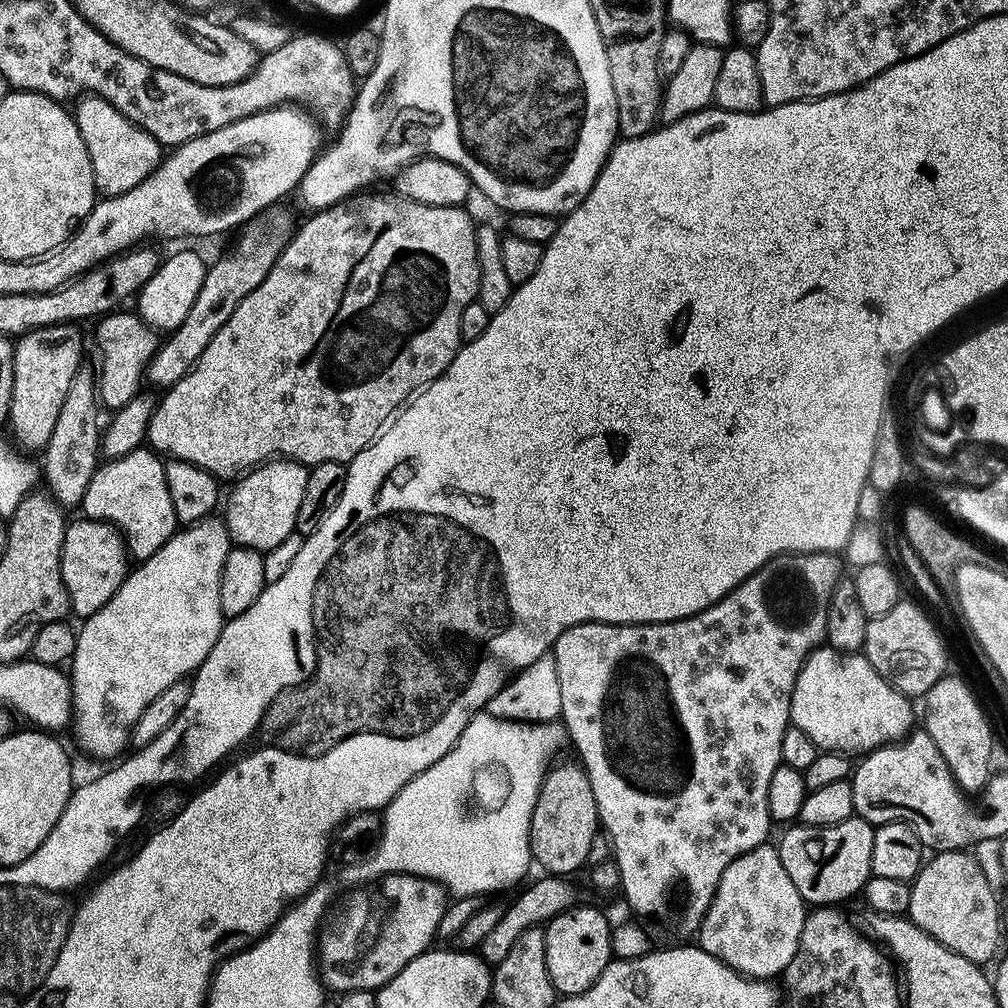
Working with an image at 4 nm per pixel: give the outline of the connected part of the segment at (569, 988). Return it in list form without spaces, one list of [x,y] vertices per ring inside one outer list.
[[[568,908],[548,921],[544,928],[545,964],[550,982],[561,997],[582,994],[590,990],[594,982],[598,982],[602,970],[606,970],[609,960],[614,956],[612,934],[613,929],[608,926],[607,918],[596,908]]]

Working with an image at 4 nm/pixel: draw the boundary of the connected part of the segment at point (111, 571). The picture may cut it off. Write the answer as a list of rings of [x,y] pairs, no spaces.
[[[79,519],[73,524],[71,521],[64,529],[60,569],[69,609],[73,613],[77,612],[80,618],[87,618],[102,610],[102,606],[114,598],[129,574],[130,557],[124,538],[114,525],[101,520]]]

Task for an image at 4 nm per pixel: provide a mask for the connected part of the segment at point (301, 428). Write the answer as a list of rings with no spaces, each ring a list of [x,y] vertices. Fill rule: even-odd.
[[[368,194],[342,200],[334,206],[321,208],[315,214],[309,215],[312,217],[293,231],[291,240],[281,251],[281,256],[274,262],[266,278],[238,302],[229,320],[217,330],[196,364],[178,383],[159,397],[153,416],[149,420],[146,439],[157,453],[196,464],[221,481],[231,481],[239,477],[242,470],[251,469],[267,461],[273,454],[279,454],[283,459],[296,460],[305,466],[331,460],[351,462],[362,449],[368,447],[380,435],[389,423],[390,417],[408,402],[413,393],[437,380],[448,369],[450,362],[462,347],[459,329],[462,310],[473,304],[479,294],[477,225],[472,224],[471,214],[464,212],[468,210],[463,207],[426,206],[422,202],[405,200],[396,194],[364,195]]]

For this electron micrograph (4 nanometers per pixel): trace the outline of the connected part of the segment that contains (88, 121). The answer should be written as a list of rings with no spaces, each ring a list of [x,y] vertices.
[[[88,94],[77,99],[74,115],[78,130],[86,142],[97,193],[104,196],[126,194],[126,190],[134,190],[134,186],[145,180],[160,163],[162,145],[100,96]]]

